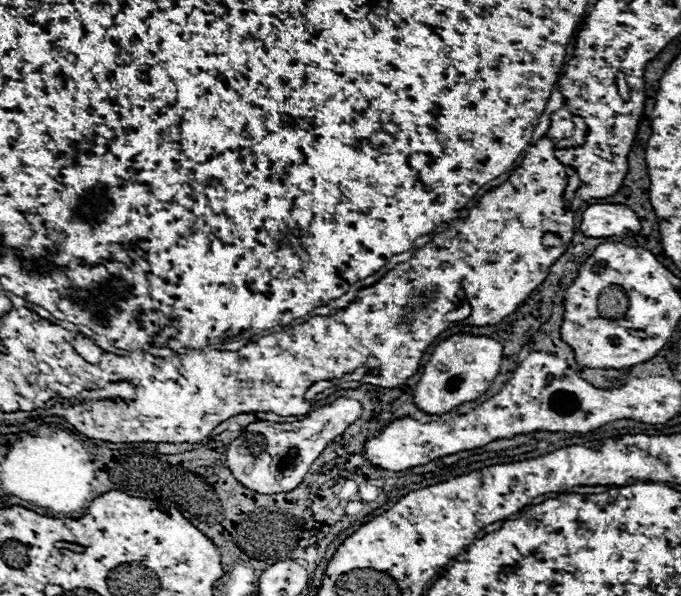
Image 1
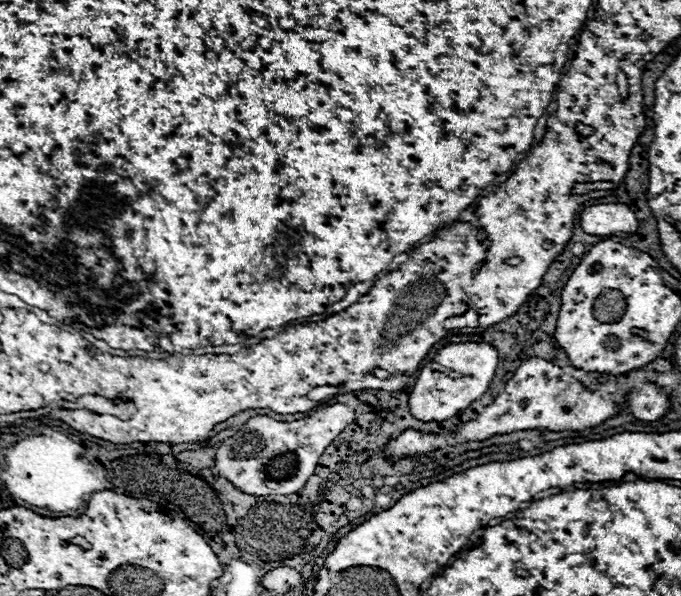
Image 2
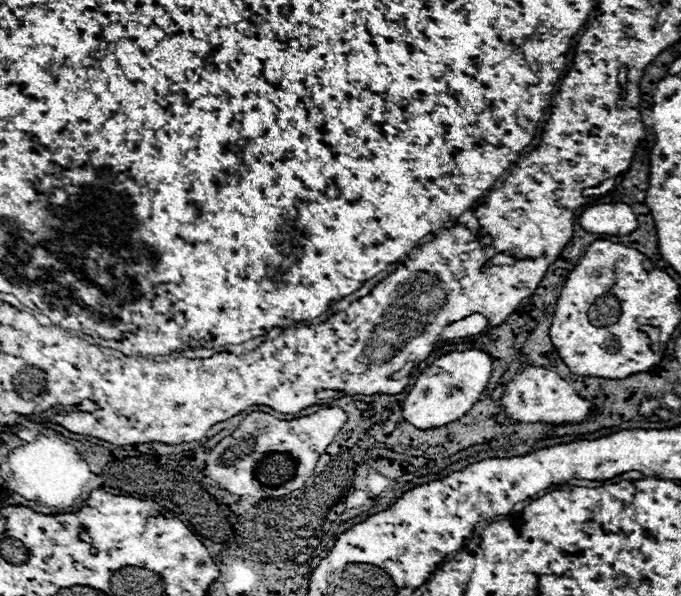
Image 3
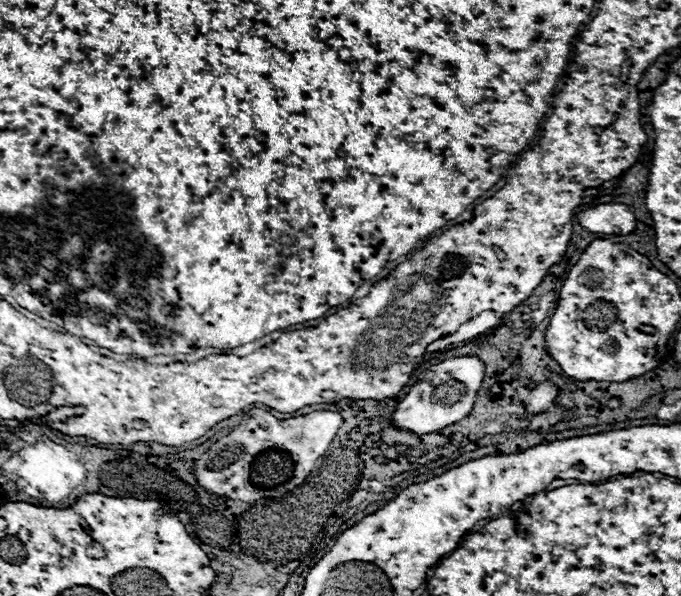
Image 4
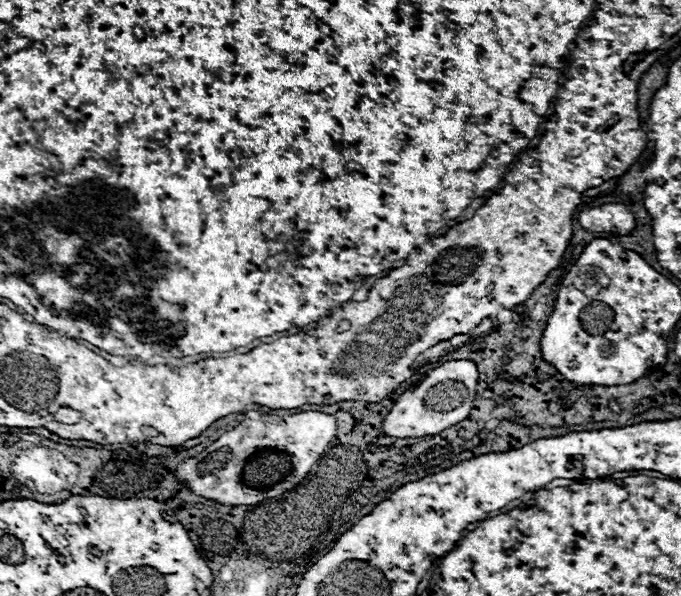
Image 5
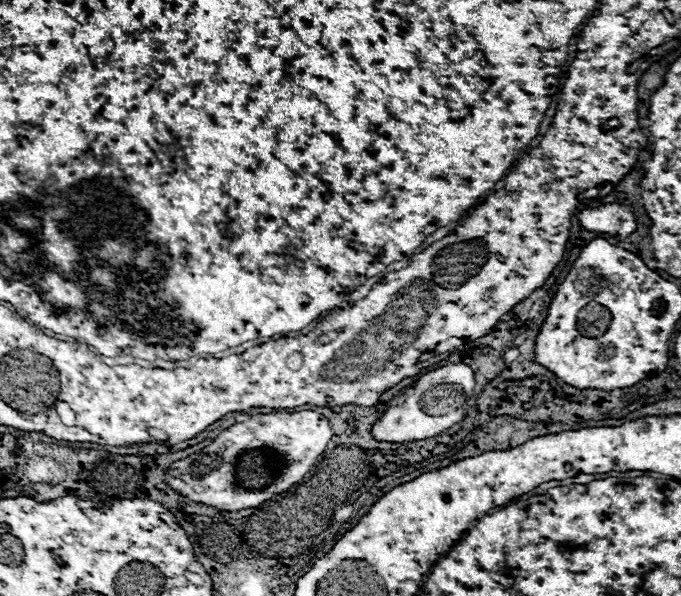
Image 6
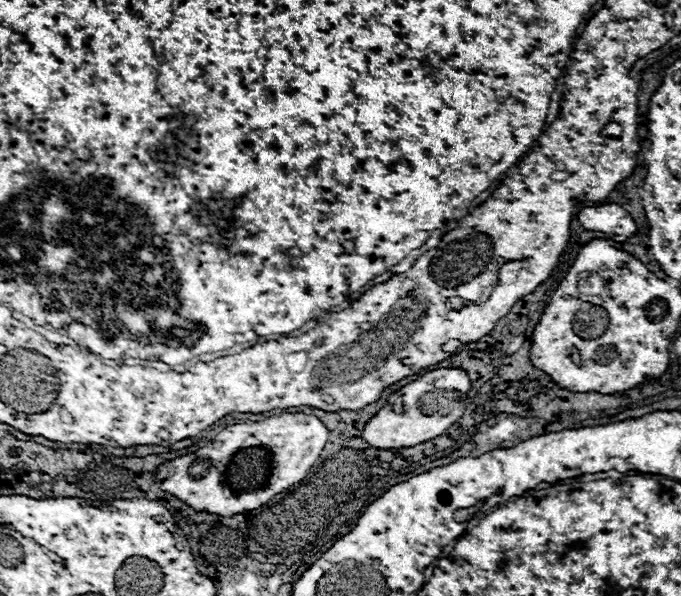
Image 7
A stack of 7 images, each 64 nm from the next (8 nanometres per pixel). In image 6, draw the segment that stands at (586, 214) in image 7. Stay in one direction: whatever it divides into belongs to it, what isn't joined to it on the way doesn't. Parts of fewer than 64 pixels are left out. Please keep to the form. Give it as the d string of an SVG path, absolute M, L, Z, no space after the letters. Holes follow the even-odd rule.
M604 204L600 208L586 208L578 212L578 220L586 230L606 232L616 236L630 236L636 230L632 212L620 204Z

